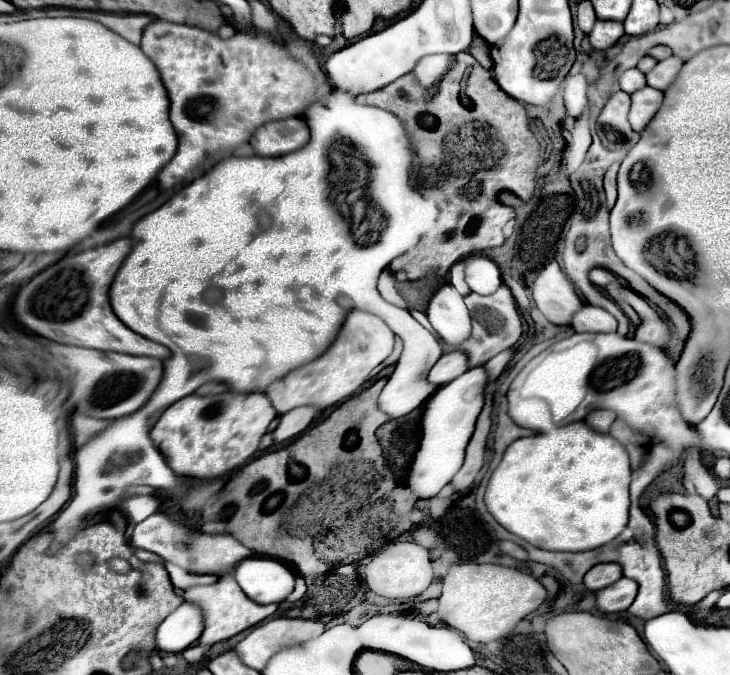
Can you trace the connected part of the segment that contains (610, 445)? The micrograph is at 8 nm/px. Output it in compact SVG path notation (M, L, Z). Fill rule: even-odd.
M584 421L558 427L550 433L538 433L514 441L492 473L486 489L486 507L494 519L510 533L546 551L590 551L610 543L628 523L630 507L630 459L620 441L610 433L600 433Z

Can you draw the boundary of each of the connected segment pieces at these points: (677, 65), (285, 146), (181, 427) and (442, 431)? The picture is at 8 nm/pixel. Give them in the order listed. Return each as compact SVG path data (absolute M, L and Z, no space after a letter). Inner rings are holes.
M674 55L668 57L668 59L664 59L664 61L660 61L660 63L646 75L648 85L654 87L654 89L660 89L660 91L666 91L666 89L674 83L674 79L678 77L682 65L684 65L684 61L682 61L680 57L674 57Z
M292 117L282 121L272 121L260 127L250 145L254 147L256 155L262 157L280 157L292 151L298 151L310 141L310 129L304 119Z
M232 391L220 395L188 395L170 405L150 431L168 465L182 477L216 479L242 467L258 449L266 427L276 417L276 409L266 395L238 395Z
M474 367L440 387L426 403L422 417L422 441L420 449L414 455L408 473L408 487L414 489L422 499L432 499L446 487L456 471L464 465L464 455L468 447L468 439L472 439L472 431L476 429L476 419L484 407L484 391L488 383L488 373L484 367Z

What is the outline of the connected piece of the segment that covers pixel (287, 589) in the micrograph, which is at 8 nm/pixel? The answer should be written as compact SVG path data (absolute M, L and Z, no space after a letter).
M250 557L236 565L234 573L242 591L256 603L280 603L294 589L294 573L276 559Z

